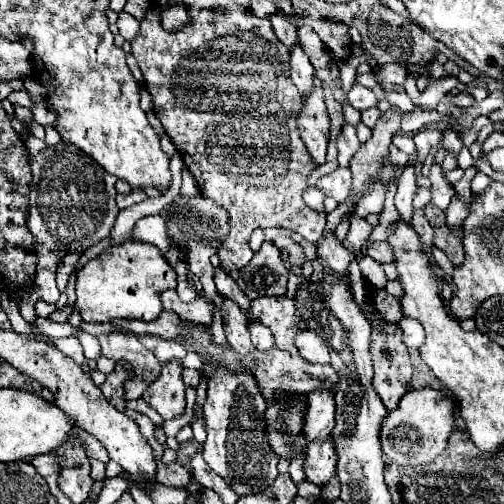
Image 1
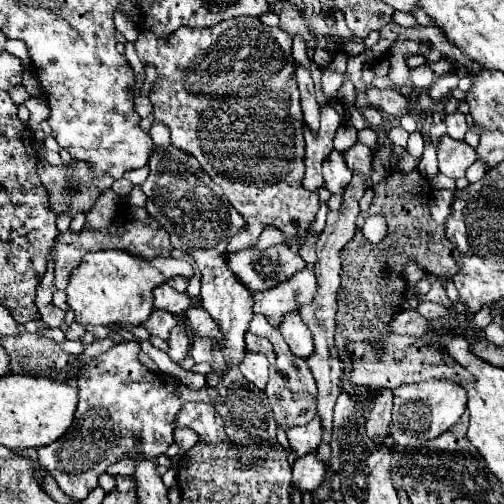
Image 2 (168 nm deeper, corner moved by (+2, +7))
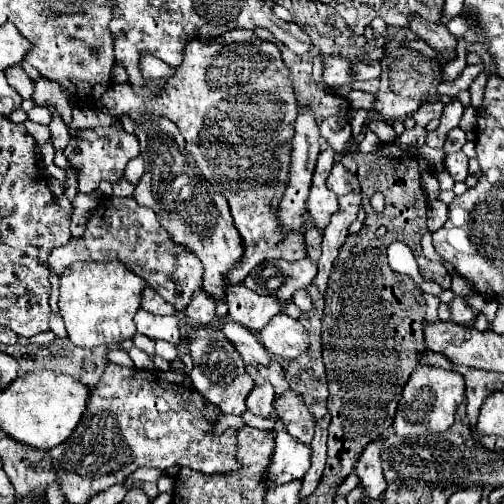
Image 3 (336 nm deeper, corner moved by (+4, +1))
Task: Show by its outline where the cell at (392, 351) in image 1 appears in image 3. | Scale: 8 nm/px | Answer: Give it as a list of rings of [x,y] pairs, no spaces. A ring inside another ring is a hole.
[[[383,437],[367,443],[367,447],[359,455],[359,461],[355,467],[367,495],[375,497],[375,499],[377,499],[377,495],[381,495],[387,489],[387,481],[385,481],[383,469],[381,469],[381,449],[383,449]]]

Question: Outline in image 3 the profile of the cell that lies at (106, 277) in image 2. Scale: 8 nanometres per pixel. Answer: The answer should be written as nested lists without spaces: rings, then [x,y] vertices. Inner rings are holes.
[[[121,261],[73,263],[59,279],[59,311],[69,339],[77,347],[97,347],[133,339],[137,333],[133,317],[141,307],[141,291],[147,283],[129,271]]]

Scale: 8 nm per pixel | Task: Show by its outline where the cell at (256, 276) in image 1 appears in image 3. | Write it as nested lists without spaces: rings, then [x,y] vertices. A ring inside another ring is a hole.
[[[311,259],[303,261],[265,261],[259,263],[243,281],[243,285],[259,295],[273,295],[279,301],[291,301],[297,289],[305,289],[317,275],[317,265]]]

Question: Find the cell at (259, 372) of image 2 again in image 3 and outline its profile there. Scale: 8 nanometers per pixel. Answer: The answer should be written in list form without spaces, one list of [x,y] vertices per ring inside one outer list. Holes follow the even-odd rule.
[[[255,383],[253,391],[247,397],[247,409],[255,415],[261,417],[269,417],[269,413],[273,411],[273,399],[275,399],[275,391],[271,383]]]

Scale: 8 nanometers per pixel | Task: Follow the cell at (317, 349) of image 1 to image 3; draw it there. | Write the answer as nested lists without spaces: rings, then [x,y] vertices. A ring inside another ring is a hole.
[[[277,313],[259,333],[259,339],[265,349],[279,361],[293,361],[309,349],[307,329],[285,313]]]

